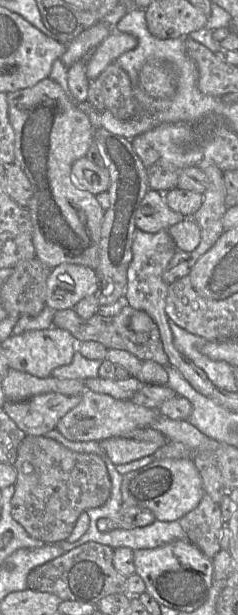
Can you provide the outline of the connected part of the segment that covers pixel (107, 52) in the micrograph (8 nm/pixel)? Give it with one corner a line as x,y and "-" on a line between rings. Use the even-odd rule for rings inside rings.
113,30
96,48
86,65
86,77
94,81
103,70
123,53
136,48
138,40
135,36

